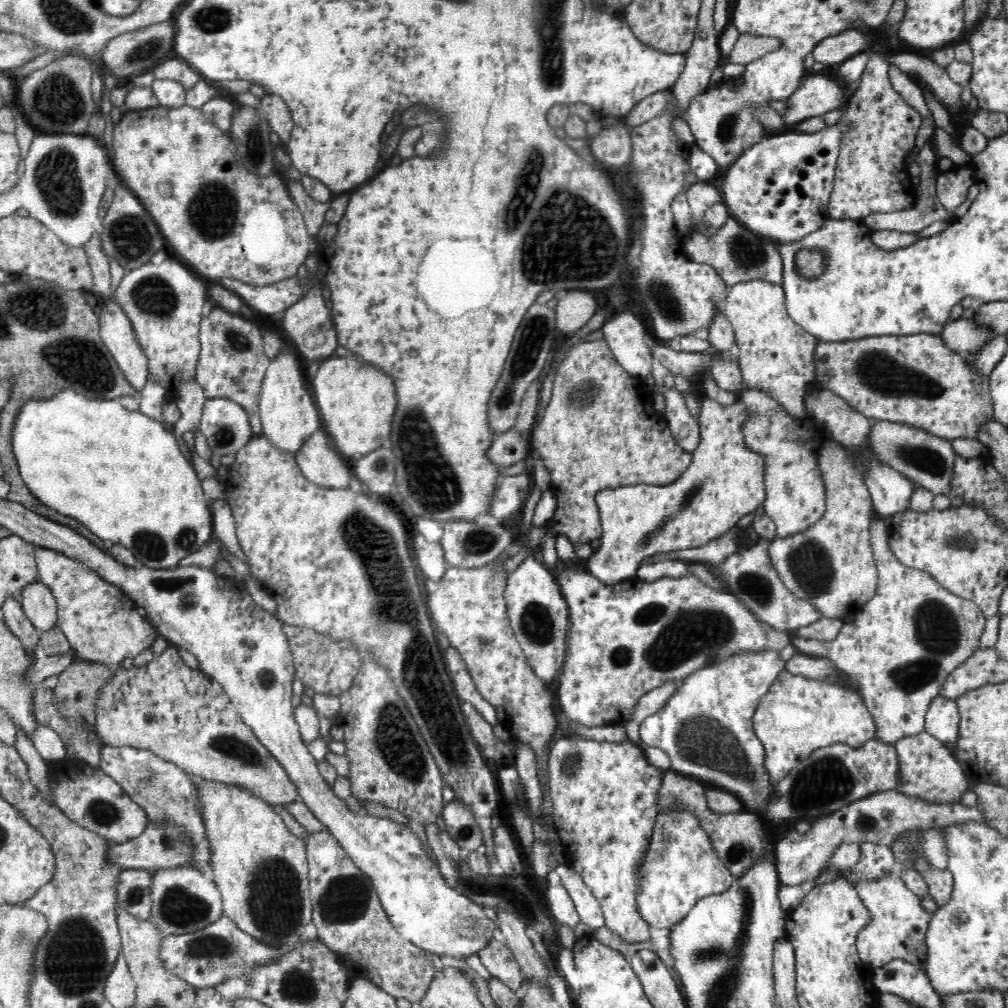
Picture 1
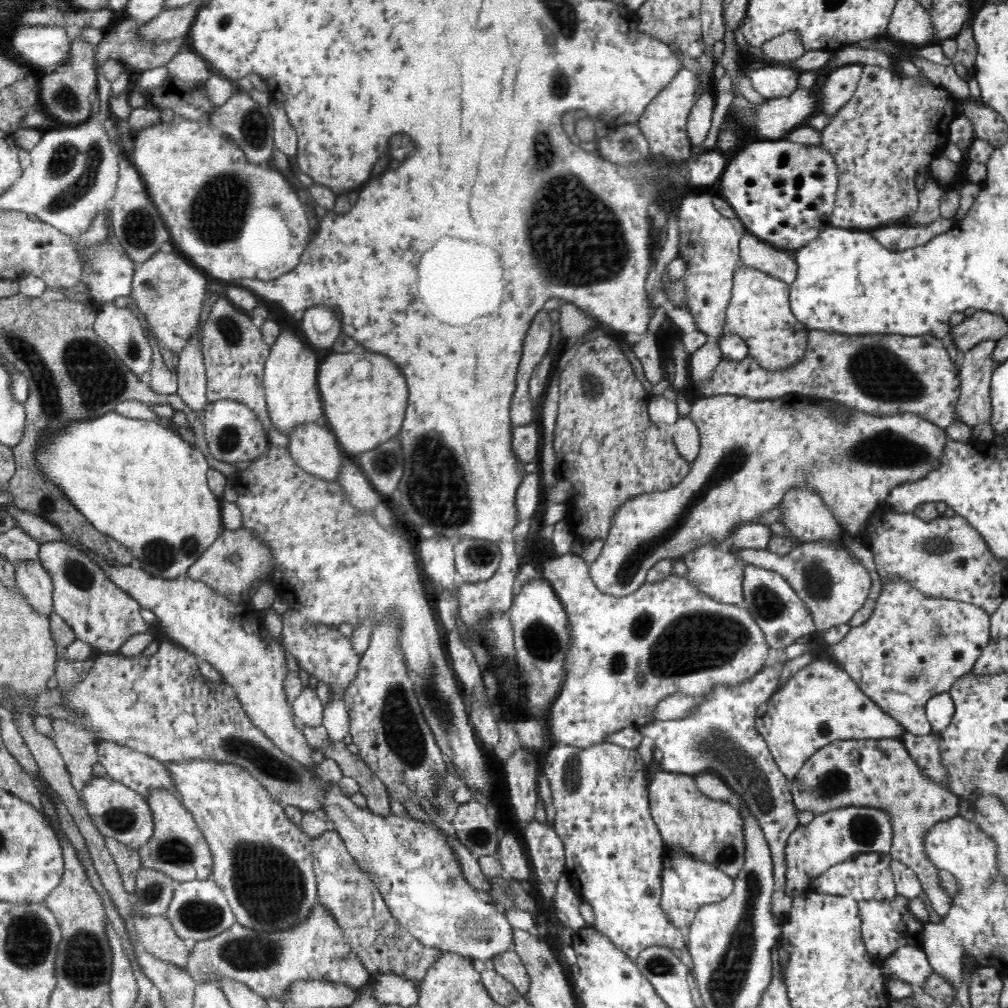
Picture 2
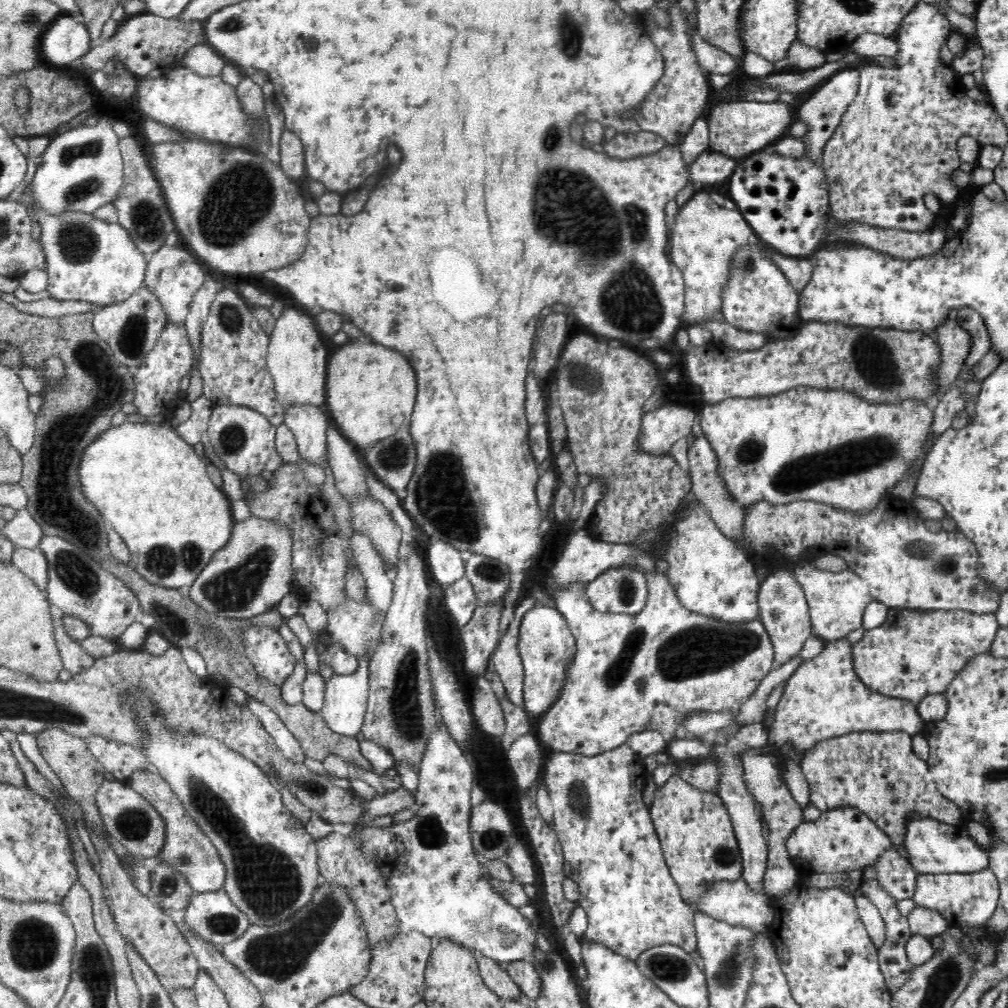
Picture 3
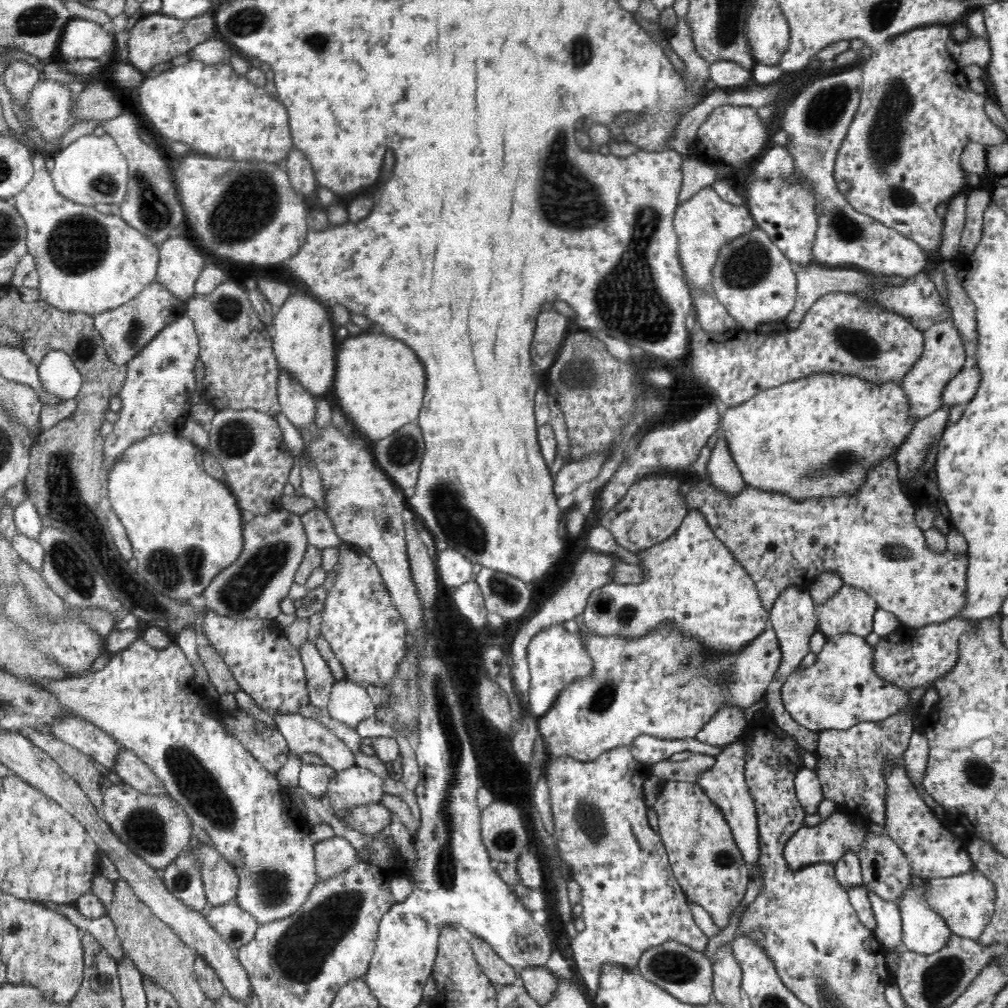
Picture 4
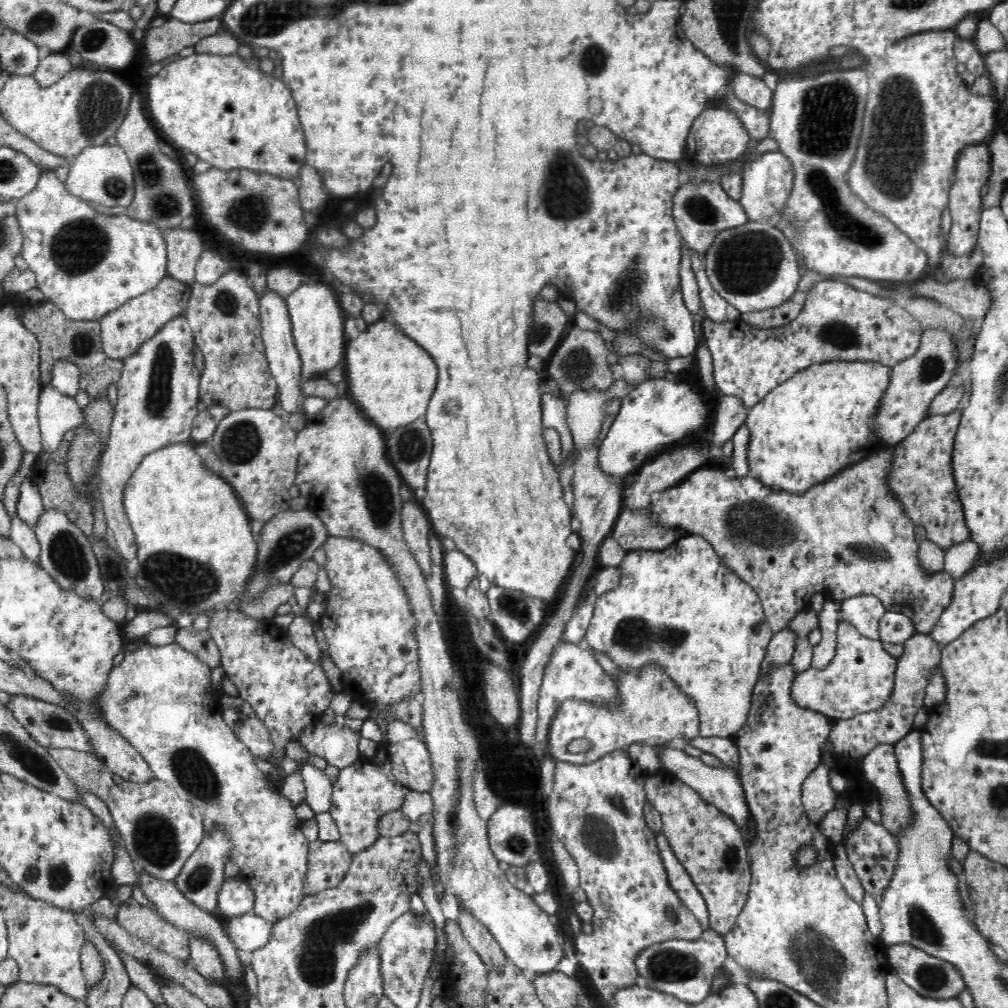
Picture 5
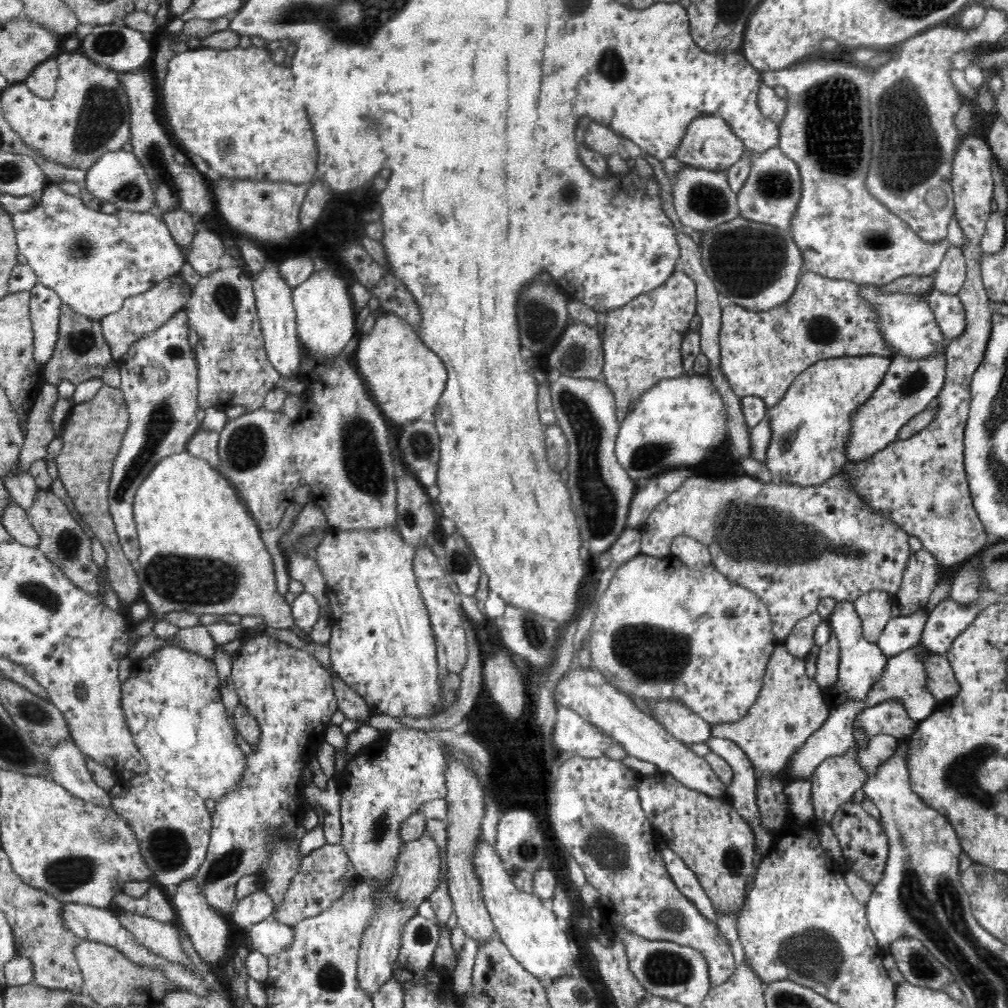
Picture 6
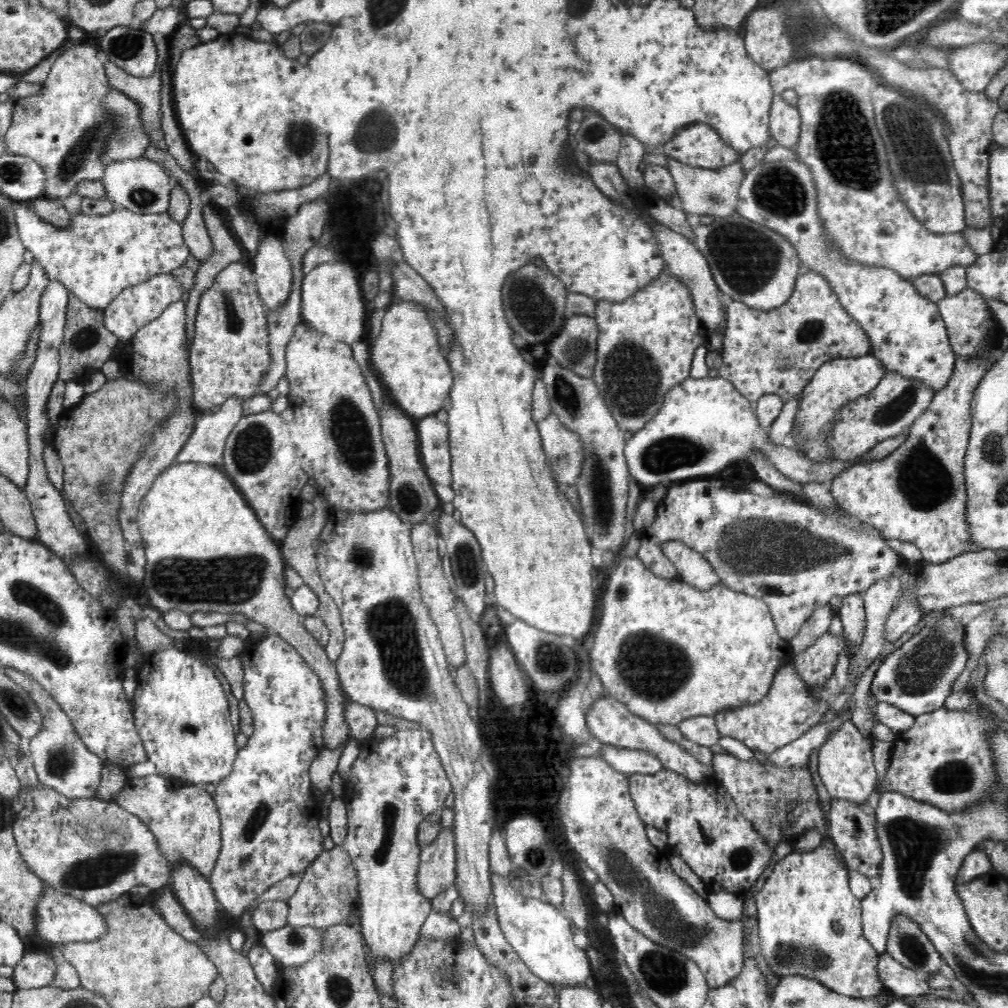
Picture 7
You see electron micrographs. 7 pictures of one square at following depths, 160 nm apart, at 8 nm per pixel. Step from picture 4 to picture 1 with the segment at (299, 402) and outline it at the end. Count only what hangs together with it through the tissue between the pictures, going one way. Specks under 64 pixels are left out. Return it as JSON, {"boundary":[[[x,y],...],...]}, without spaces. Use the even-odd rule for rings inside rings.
{"boundary":[[[324,428],[306,438],[294,455],[299,469],[310,482],[325,488],[348,488],[352,478],[350,468],[342,462]]]}

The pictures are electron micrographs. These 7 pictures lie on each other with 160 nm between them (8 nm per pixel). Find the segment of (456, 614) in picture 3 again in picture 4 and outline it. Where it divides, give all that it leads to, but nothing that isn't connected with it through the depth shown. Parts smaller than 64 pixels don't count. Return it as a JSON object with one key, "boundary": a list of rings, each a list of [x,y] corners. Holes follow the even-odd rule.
{"boundary":[[[472,579],[457,586],[452,592],[454,604],[460,614],[470,622],[472,627],[479,630],[486,629],[487,608],[478,583]]]}

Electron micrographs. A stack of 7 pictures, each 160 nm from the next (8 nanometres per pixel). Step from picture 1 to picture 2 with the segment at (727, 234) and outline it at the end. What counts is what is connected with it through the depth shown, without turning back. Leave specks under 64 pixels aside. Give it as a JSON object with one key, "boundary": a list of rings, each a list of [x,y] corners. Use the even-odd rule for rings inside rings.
{"boundary":[[[749,233],[739,240],[739,257],[735,263],[737,269],[749,266],[788,284],[796,278],[797,264],[790,254]]]}

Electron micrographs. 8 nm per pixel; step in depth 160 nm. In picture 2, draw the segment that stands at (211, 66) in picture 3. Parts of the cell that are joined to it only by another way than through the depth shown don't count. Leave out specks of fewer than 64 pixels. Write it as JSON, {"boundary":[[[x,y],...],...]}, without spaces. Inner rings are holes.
{"boundary":[[[179,50],[167,66],[169,76],[188,82],[205,81],[211,74],[209,64],[196,52]]]}

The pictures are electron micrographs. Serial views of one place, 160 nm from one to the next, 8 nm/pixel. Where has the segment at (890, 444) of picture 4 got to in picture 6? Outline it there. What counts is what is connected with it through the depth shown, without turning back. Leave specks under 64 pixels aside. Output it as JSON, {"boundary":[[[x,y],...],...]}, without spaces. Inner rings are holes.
{"boundary":[[[870,354],[828,358],[803,370],[794,379],[779,403],[767,408],[767,419],[772,435],[774,435],[768,443],[764,460],[770,476],[781,478],[786,483],[806,487],[822,484],[835,474],[842,473],[842,468],[849,461],[846,457],[846,444],[848,444],[851,436],[852,423],[850,423],[850,418],[880,386],[888,372],[890,363],[890,358]]]}

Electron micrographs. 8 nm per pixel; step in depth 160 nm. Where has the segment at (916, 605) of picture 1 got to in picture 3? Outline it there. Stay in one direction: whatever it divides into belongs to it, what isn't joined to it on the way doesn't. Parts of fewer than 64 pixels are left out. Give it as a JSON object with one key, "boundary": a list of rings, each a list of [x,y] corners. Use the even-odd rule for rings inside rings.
{"boundary":[[[904,607],[889,608],[886,620],[876,628],[865,630],[860,642],[852,646],[854,671],[872,692],[918,706],[928,694],[944,693],[970,661],[977,655],[988,653],[999,628],[995,613],[978,614],[960,609],[920,611]]]}

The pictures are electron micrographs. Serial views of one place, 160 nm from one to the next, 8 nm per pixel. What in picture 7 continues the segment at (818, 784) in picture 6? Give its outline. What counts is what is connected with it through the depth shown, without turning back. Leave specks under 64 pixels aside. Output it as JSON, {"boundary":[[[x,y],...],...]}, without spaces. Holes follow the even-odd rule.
{"boundary":[[[848,718],[844,719],[844,724],[838,730],[830,732],[828,740],[820,746],[818,773],[832,799],[840,798],[857,804],[867,802],[878,778],[872,759],[875,738],[871,736],[871,740],[872,743],[866,737],[862,737],[854,723]]]}

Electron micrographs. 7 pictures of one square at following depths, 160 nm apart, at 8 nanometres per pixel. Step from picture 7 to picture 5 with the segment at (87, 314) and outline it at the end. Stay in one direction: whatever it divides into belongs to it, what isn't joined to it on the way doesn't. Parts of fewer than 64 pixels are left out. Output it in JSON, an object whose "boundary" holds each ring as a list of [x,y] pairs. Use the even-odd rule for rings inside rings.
{"boundary":[[[48,303],[42,308],[28,308],[15,312],[22,324],[38,337],[40,343],[41,382],[50,383],[54,363],[61,358],[68,359],[80,369],[80,385],[94,401],[106,395],[110,384],[117,384],[123,370],[123,361],[111,359],[102,346],[101,328],[97,320],[72,320],[54,304]]]}

